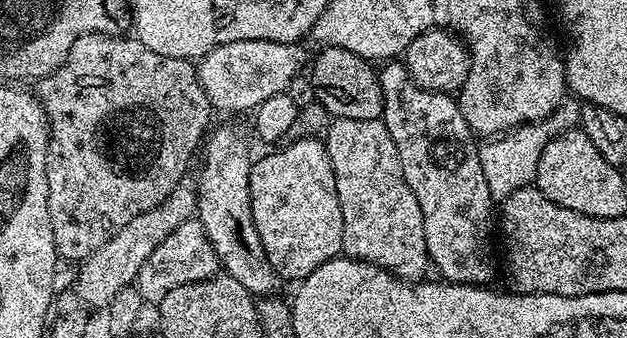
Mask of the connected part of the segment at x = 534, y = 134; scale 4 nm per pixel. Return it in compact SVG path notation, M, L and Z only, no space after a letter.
M562 105L547 119L540 121L525 121L514 129L510 135L497 139L494 143L481 143L481 164L483 177L487 177L487 189L491 189L494 200L503 201L513 191L520 187L528 187L537 178L537 166L541 160L543 149L554 135L560 135L576 128L579 123L579 111L575 106Z

